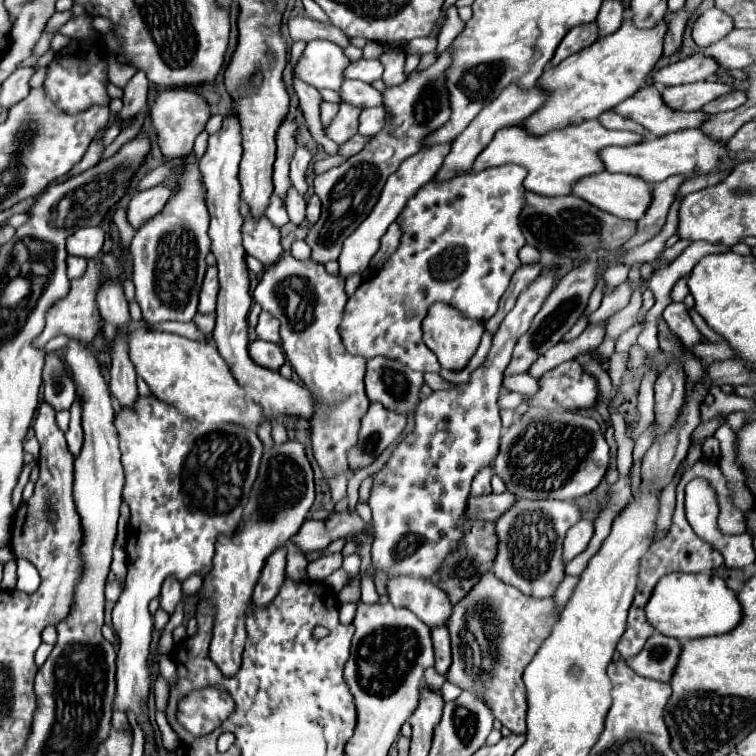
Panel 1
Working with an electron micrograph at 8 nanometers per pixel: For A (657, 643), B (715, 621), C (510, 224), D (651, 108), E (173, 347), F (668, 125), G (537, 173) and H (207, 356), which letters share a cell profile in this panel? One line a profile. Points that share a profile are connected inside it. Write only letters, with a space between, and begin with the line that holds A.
A
B
C
D F
E H
G

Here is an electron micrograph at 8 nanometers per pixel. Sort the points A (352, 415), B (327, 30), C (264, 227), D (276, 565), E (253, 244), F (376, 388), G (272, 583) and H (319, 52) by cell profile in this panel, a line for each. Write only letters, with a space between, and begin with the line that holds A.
A
B
C E
D G
F
H

